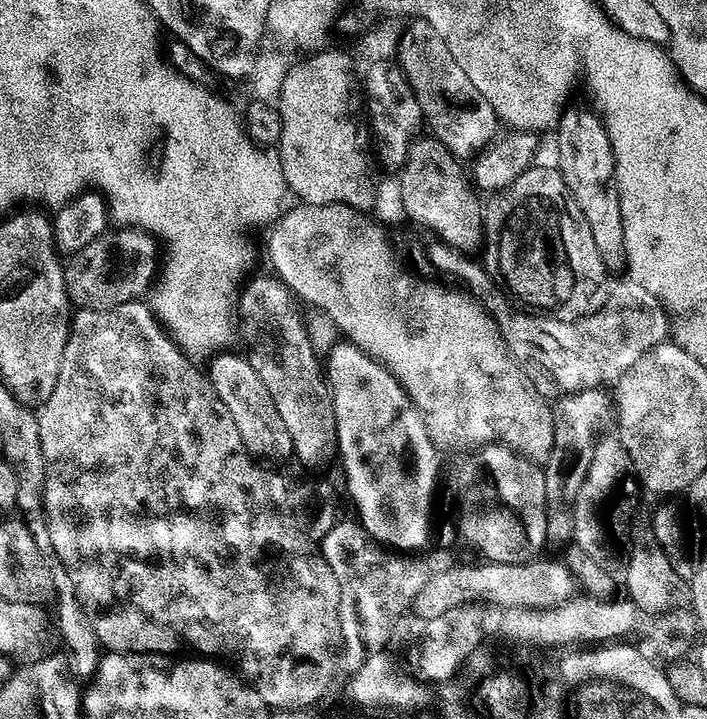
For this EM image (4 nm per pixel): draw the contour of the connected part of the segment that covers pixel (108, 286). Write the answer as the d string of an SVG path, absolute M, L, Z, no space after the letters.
M132 230L128 240L132 243L132 260L116 261L116 252L101 238L90 242L81 252L77 252L64 264L64 289L68 299L77 309L110 310L119 304L125 304L133 298L140 298L144 291L149 291L158 265L152 261L148 247L154 243L153 237L143 230Z

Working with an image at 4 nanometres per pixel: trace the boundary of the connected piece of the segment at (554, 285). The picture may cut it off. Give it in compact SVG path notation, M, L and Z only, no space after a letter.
M527 168L514 178L514 182L499 192L491 193L487 200L482 208L482 263L505 296L519 302L525 309L552 313L558 320L577 320L603 306L610 291L610 272L598 254L598 246L594 246L590 226L586 226L572 195L568 193L559 168Z

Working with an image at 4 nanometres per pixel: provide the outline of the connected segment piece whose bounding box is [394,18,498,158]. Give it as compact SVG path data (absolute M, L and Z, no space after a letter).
M426 18L416 19L409 19L405 23L409 24L405 26L404 32L402 28L399 33L395 59L418 98L427 131L442 141L453 156L475 157L483 153L497 135L496 112L490 102L486 102L486 98L482 98L482 94L474 90L474 82L470 82L470 77L464 73L462 66L454 62L454 54L450 54L446 42L442 42L442 38L434 34L434 26L430 26Z

